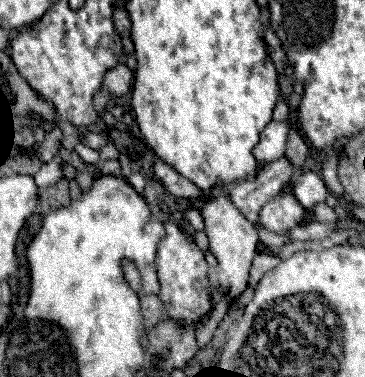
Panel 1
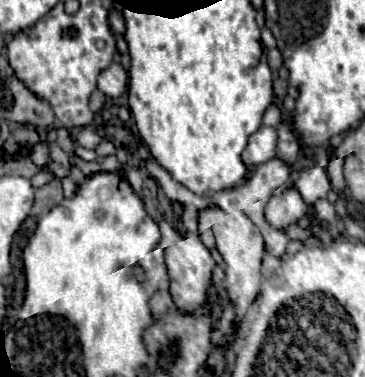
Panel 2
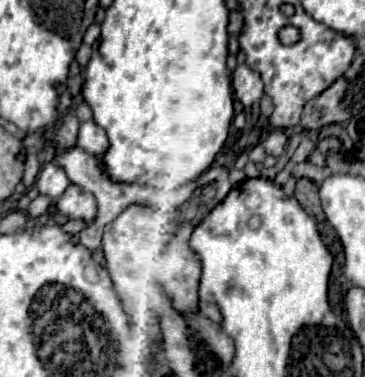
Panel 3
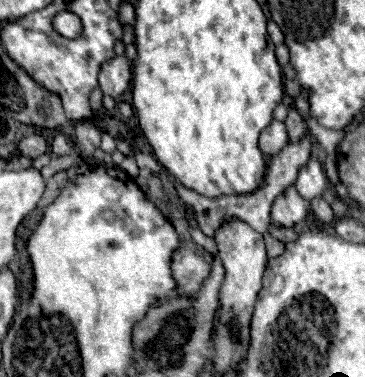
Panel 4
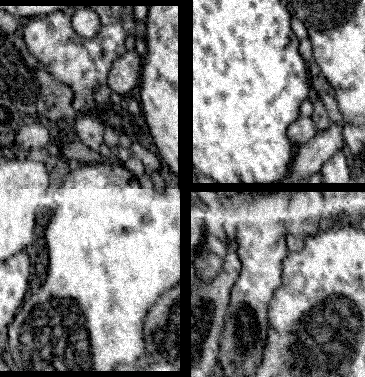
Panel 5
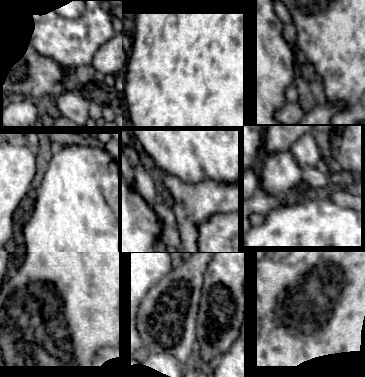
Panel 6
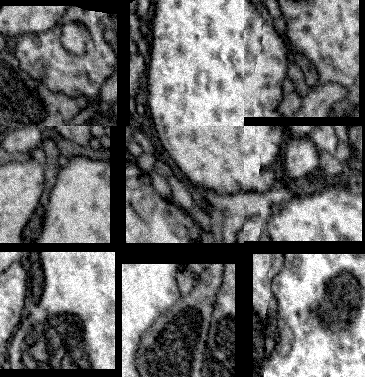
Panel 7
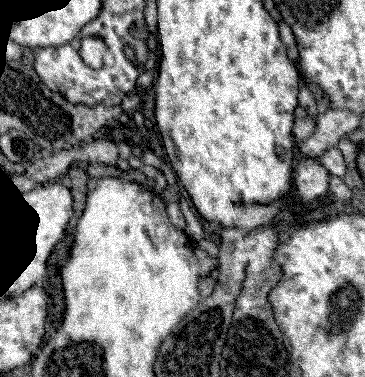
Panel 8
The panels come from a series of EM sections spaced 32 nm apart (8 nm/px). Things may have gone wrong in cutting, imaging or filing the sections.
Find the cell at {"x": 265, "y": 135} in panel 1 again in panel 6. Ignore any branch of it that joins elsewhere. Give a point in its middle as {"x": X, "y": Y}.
{"x": 291, "y": 114}

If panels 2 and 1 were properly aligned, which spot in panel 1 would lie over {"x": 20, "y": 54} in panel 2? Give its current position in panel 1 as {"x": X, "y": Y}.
{"x": 25, "y": 49}

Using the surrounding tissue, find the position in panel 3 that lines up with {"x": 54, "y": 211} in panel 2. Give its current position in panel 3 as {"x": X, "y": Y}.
{"x": 301, "y": 217}

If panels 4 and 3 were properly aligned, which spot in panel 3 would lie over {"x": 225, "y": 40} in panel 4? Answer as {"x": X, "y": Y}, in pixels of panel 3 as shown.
{"x": 141, "y": 50}

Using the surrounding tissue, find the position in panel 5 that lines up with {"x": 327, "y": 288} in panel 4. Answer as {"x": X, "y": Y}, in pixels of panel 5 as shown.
{"x": 353, "y": 291}

